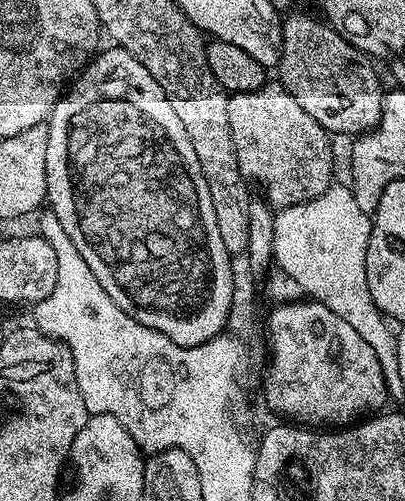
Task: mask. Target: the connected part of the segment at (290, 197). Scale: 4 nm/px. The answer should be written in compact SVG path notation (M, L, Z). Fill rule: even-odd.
M267 83L260 90L233 93L228 98L230 135L238 155L238 167L245 181L261 189L263 200L279 211L318 199L334 184L332 141L322 128L279 83Z

